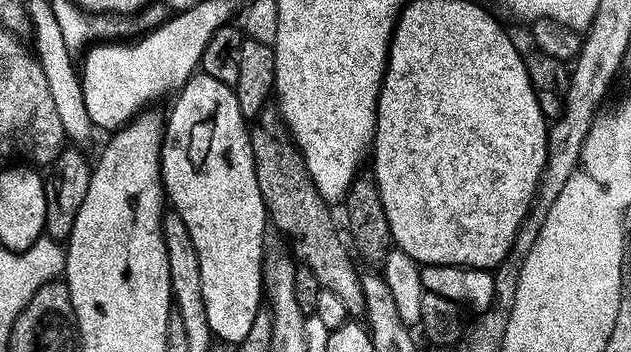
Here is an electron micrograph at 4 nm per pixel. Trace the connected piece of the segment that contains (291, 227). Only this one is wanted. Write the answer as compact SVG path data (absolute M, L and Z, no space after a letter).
M275 110L260 112L254 123L250 125L249 135L257 174L257 186L261 190L261 198L267 207L270 223L274 227L276 224L280 228L278 231L284 237L295 236L293 255L296 261L306 271L317 274L317 282L322 291L332 292L337 294L337 298L341 298L348 317L366 317L361 272L355 269L356 261L345 240L345 245L343 245L343 240L335 229L335 220L327 209L330 208L328 201L323 199L323 195L315 189L315 183L309 178L303 156L299 153L299 147L295 145L295 141L291 139L282 116Z

